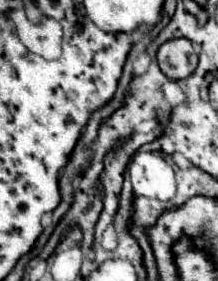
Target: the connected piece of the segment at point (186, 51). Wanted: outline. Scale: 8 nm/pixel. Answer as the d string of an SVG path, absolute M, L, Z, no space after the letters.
M173 38L159 46L157 62L165 76L181 80L197 68L197 54L187 38Z

